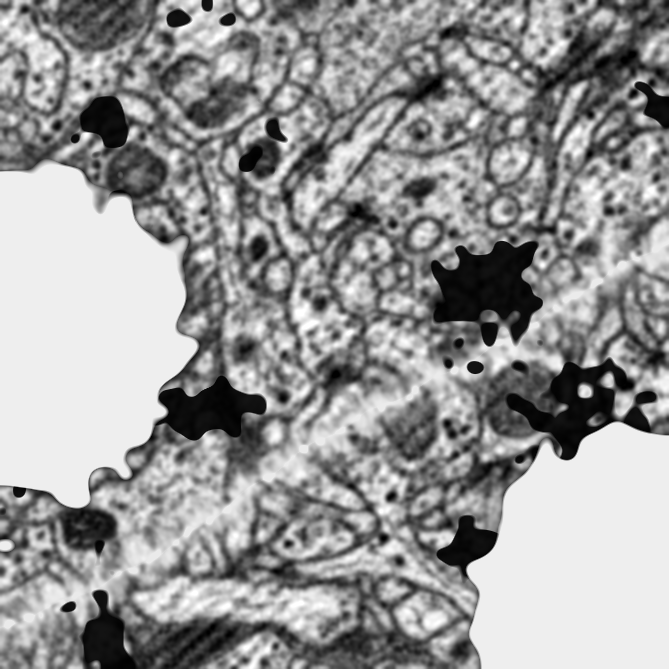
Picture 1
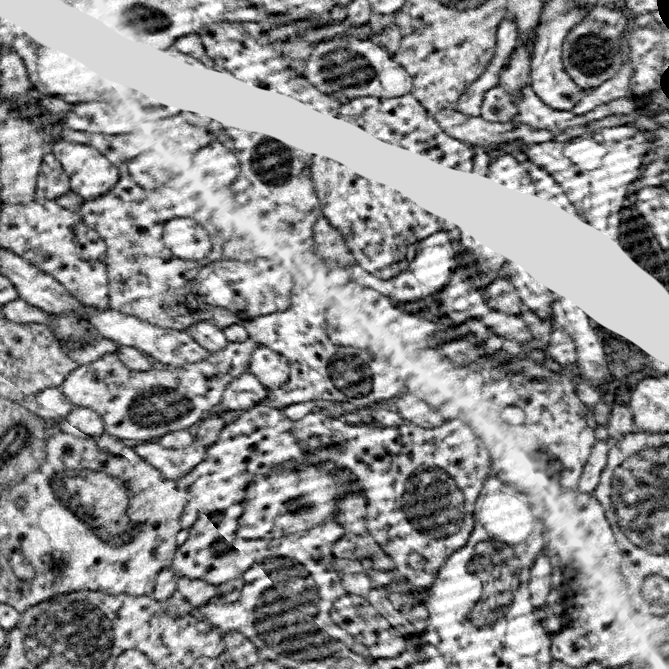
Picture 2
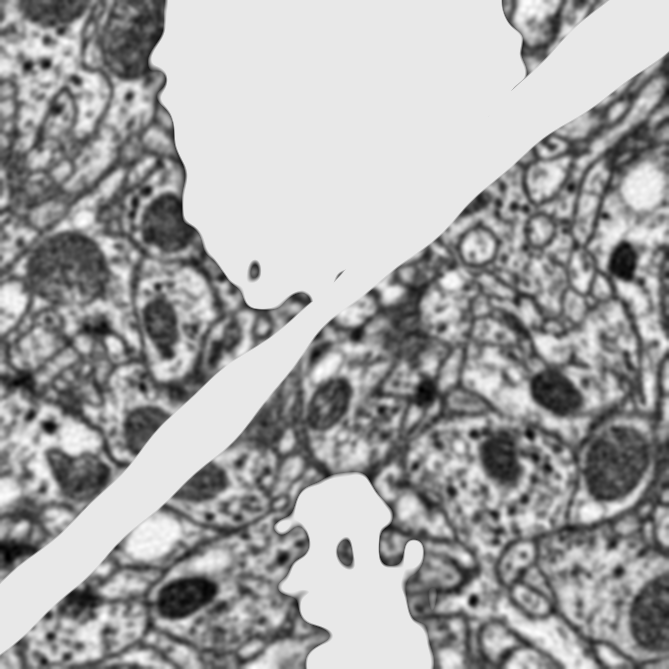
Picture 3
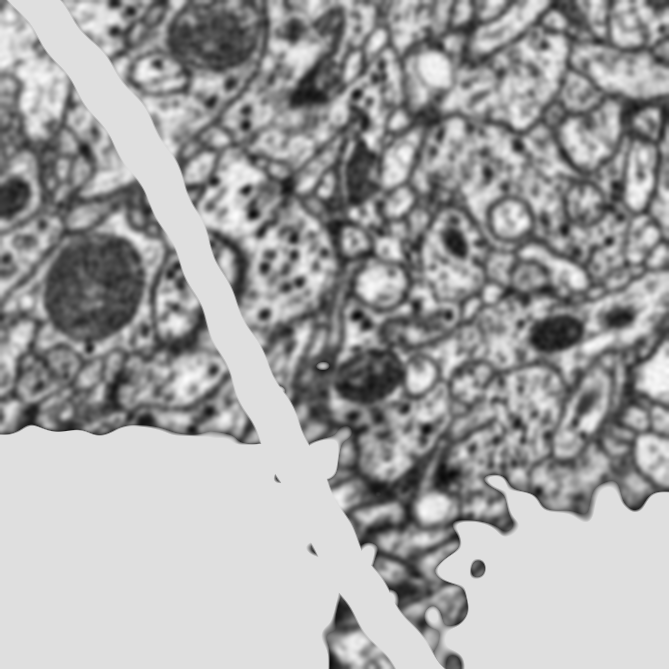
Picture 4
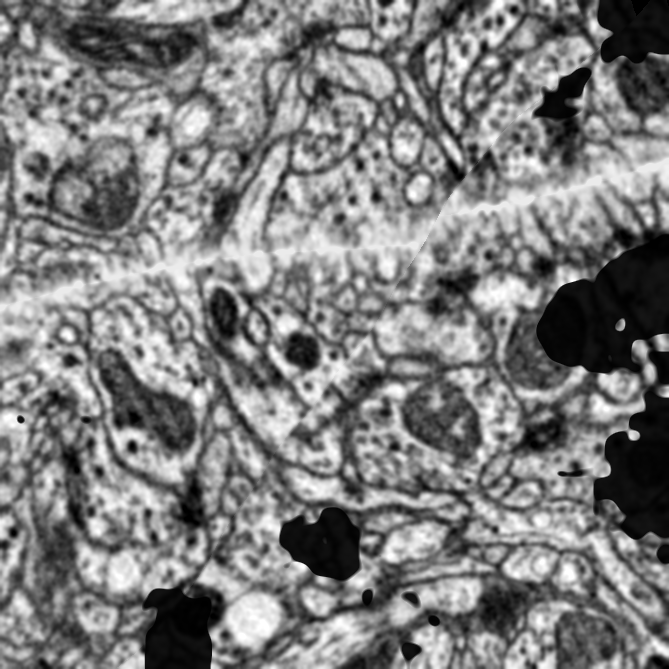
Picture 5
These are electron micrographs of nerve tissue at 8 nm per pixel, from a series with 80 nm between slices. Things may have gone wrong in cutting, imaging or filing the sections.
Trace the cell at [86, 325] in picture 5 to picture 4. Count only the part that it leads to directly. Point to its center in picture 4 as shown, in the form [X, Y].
[99, 292]

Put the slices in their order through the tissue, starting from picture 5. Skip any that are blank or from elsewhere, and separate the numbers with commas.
5, 1, 3, 2, 4

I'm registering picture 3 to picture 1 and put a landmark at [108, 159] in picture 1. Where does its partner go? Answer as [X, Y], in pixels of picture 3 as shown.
[141, 203]

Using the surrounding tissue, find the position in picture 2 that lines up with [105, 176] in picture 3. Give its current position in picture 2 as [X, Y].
[199, 618]

